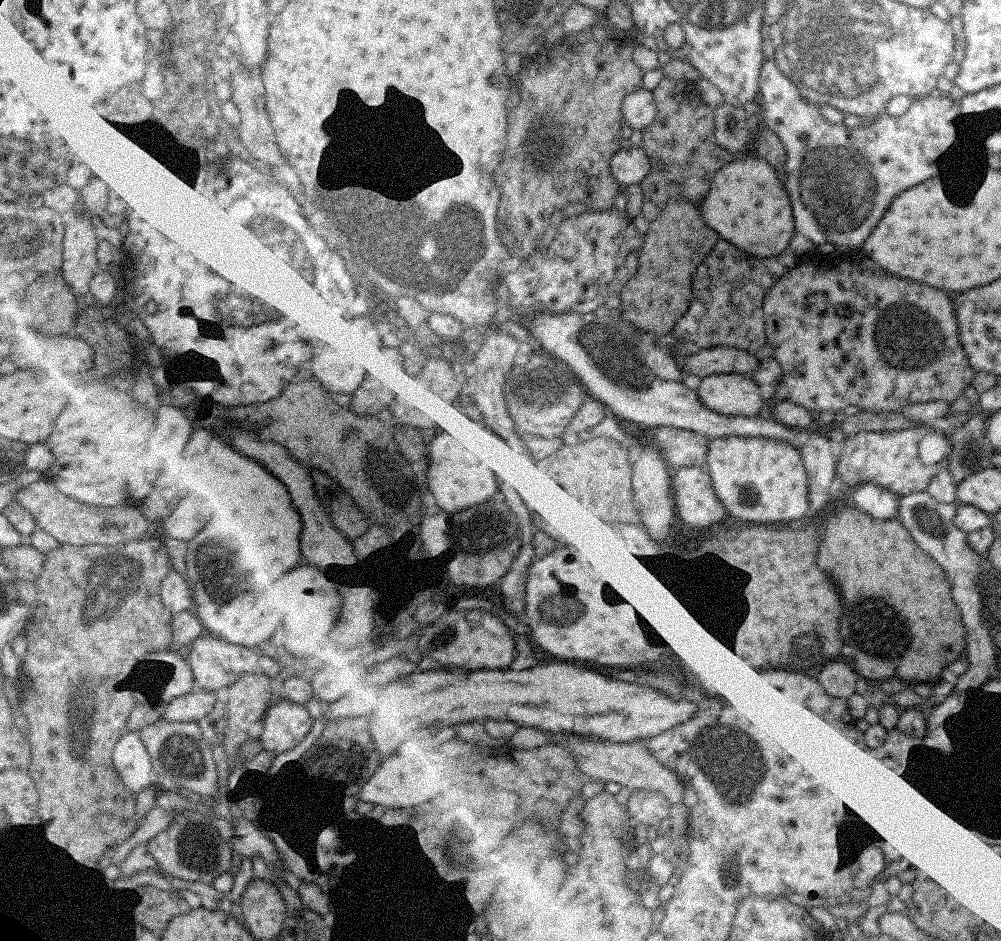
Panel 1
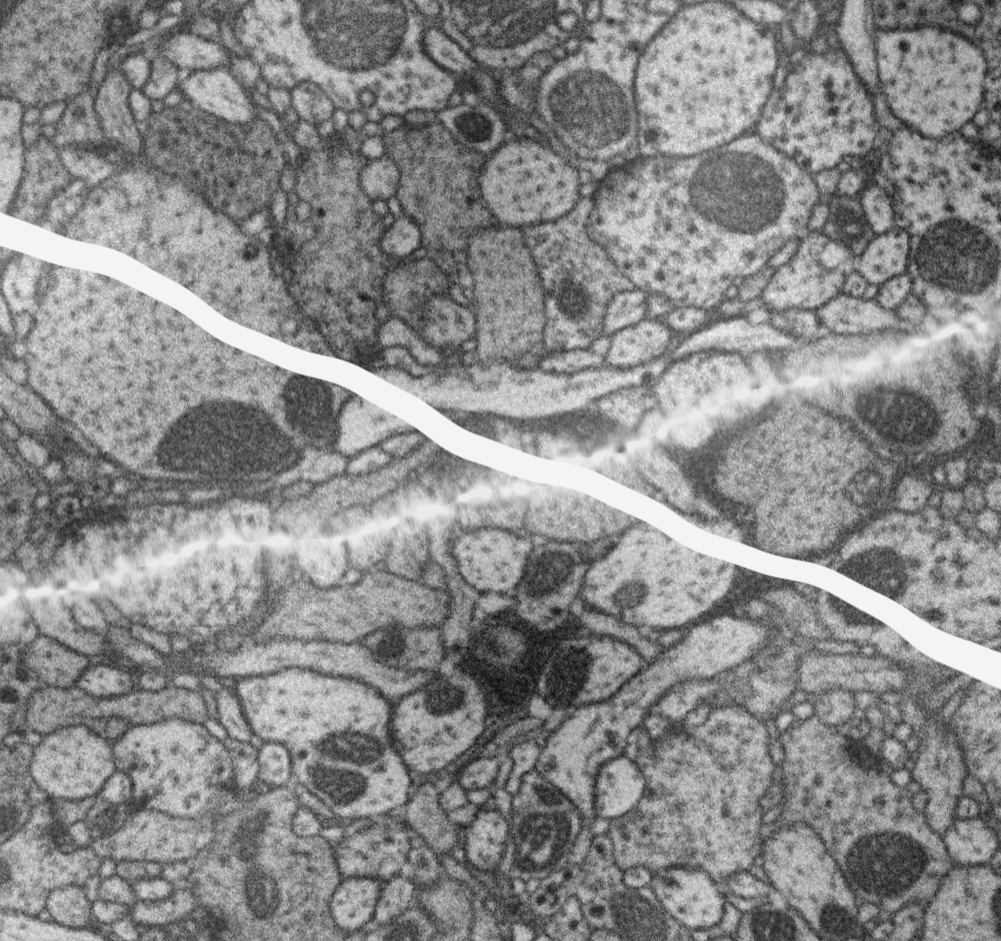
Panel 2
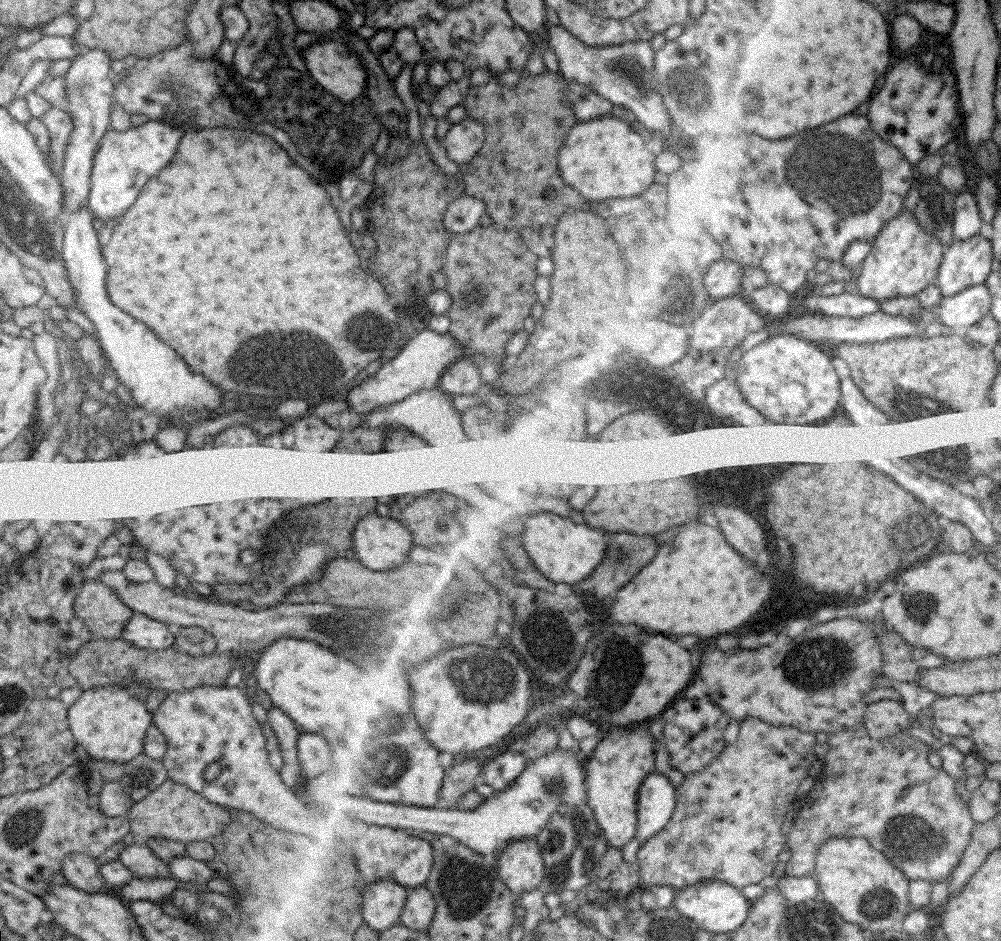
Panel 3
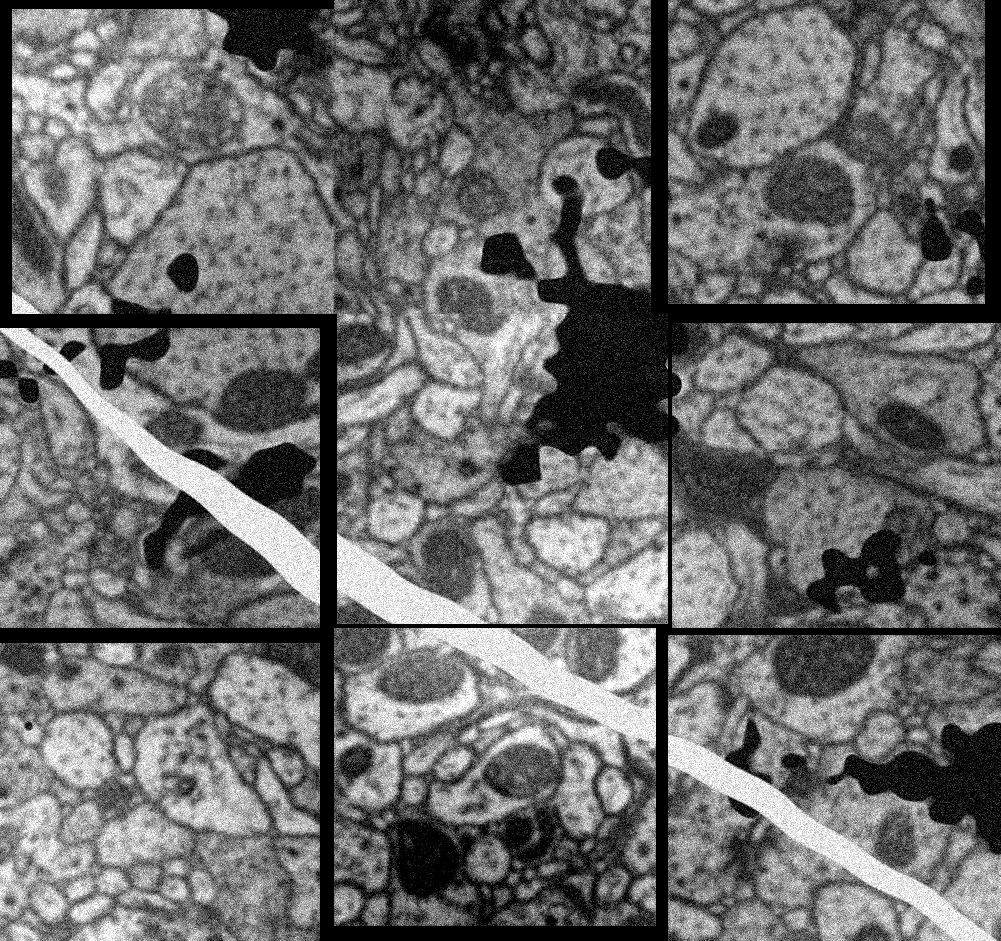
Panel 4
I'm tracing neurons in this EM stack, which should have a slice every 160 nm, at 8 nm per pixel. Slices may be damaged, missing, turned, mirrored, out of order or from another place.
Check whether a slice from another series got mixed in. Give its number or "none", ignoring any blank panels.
none

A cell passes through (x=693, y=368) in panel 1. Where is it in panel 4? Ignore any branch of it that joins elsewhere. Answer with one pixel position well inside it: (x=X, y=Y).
(x=713, y=289)

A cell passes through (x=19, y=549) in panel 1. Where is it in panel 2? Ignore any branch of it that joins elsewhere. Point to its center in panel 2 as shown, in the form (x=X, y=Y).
(x=176, y=909)

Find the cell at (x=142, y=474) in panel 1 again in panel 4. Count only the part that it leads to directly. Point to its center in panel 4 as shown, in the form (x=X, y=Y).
(x=183, y=745)

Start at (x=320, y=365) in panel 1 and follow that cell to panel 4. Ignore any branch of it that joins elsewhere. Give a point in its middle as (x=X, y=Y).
(x=393, y=517)

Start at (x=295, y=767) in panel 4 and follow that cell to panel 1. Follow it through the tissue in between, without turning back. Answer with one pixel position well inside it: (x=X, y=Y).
(x=186, y=523)

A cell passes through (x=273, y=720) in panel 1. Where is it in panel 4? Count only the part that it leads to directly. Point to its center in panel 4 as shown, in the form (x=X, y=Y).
(x=489, y=862)

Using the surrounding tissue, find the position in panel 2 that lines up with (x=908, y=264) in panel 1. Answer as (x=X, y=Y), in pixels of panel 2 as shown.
(x=690, y=131)

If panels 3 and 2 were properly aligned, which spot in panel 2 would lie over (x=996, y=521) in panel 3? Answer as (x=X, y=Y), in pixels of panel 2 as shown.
(x=942, y=479)

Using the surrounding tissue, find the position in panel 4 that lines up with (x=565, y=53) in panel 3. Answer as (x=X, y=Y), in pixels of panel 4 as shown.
(x=552, y=70)

